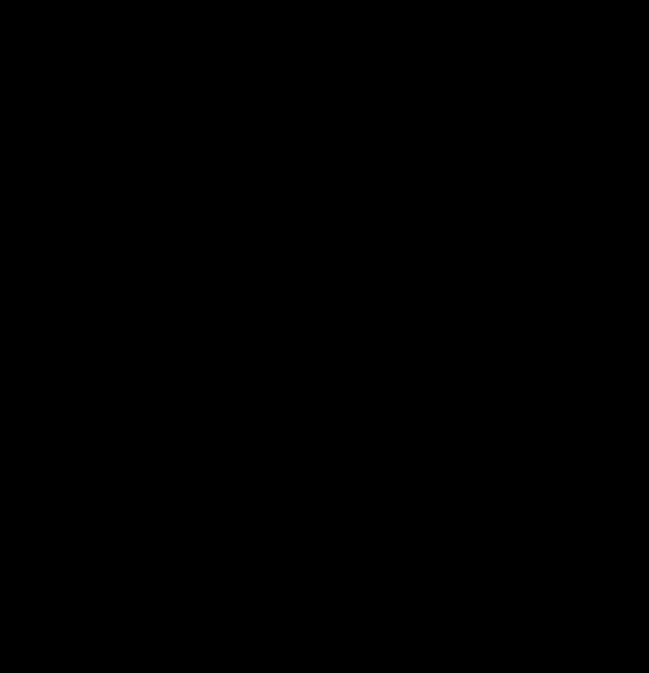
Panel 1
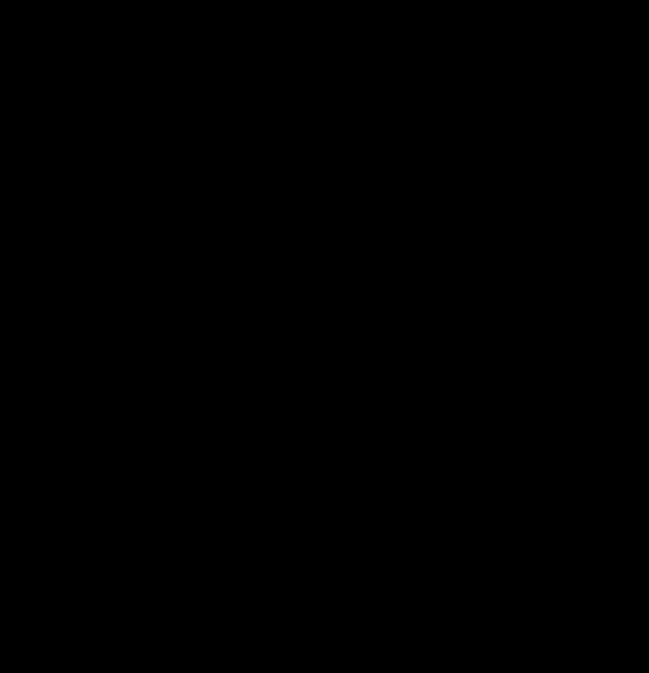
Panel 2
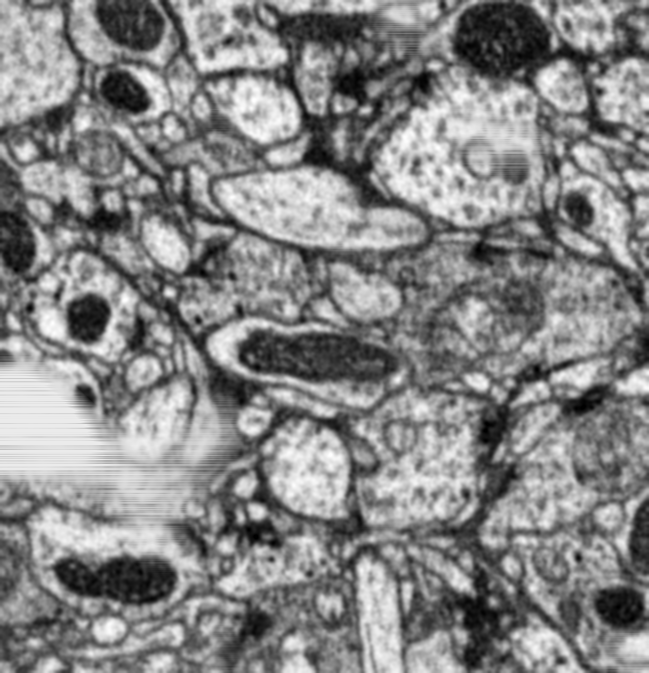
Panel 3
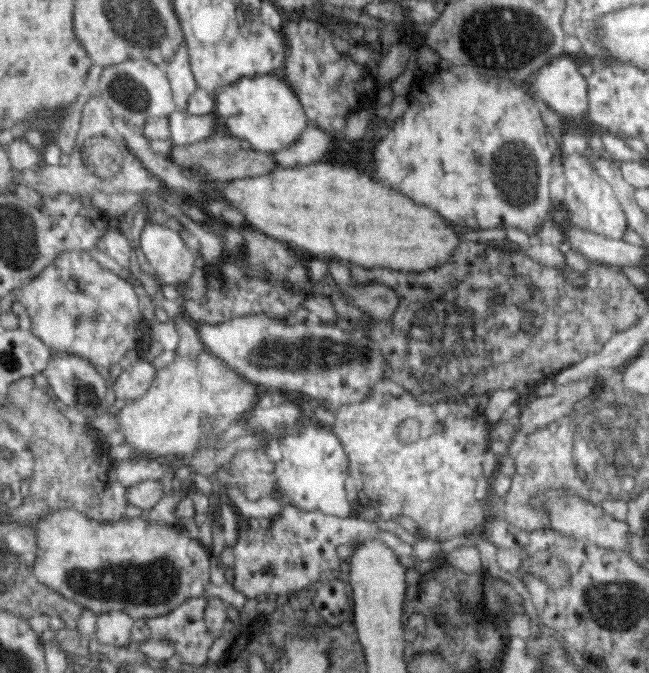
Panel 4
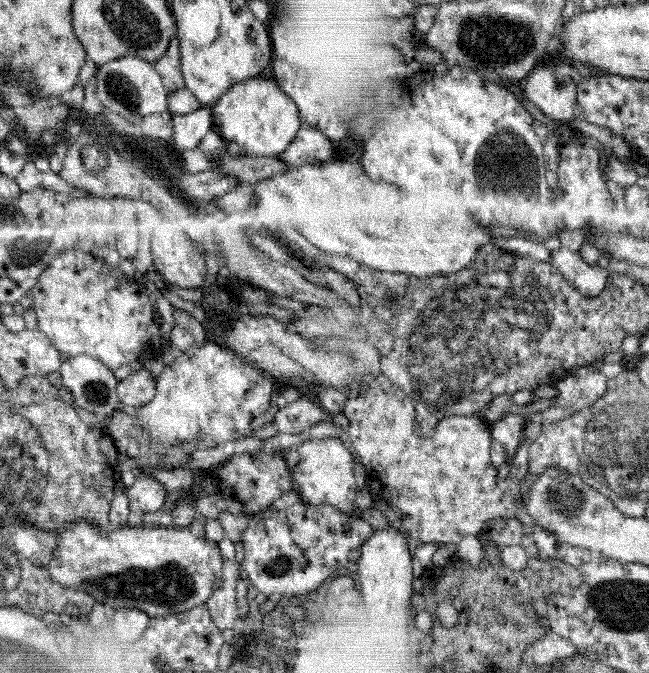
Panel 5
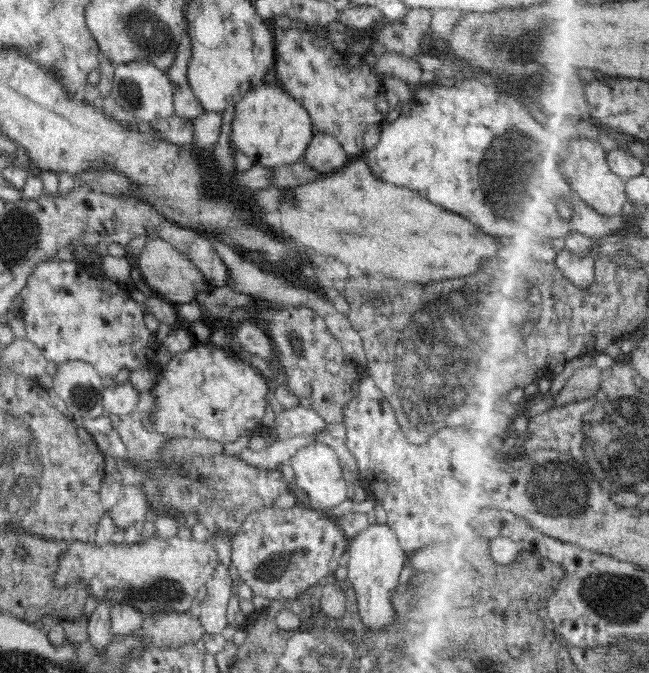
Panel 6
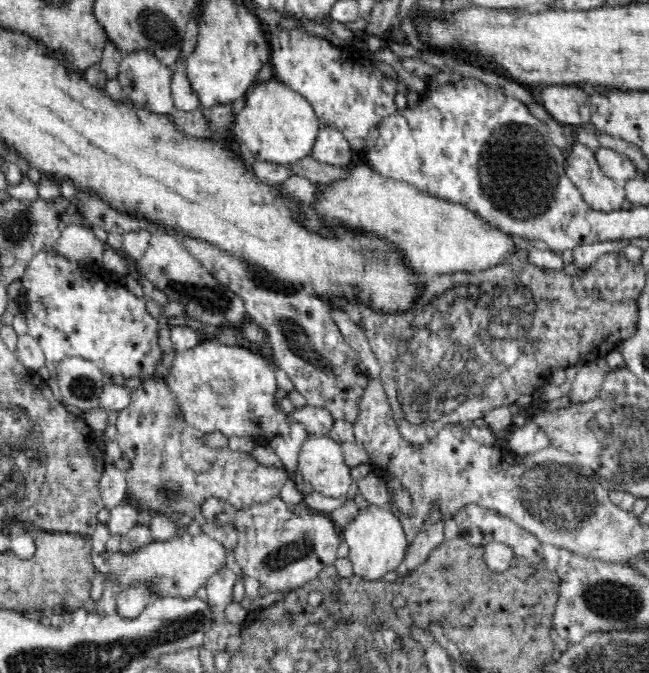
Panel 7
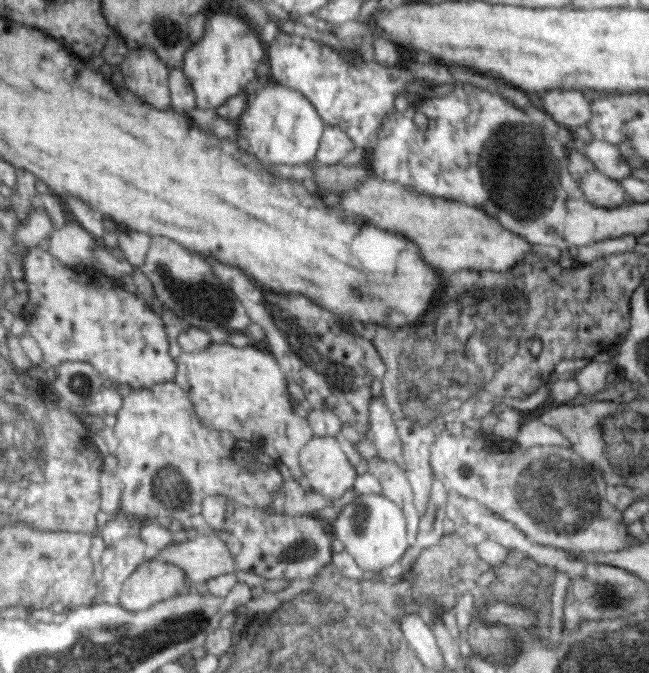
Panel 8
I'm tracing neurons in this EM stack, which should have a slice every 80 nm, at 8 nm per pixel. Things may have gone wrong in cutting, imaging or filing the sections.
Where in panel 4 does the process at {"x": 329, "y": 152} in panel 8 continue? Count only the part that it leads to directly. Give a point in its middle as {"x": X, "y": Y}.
{"x": 314, "y": 145}

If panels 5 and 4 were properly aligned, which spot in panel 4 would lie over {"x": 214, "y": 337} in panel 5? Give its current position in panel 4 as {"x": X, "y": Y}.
{"x": 205, "y": 337}

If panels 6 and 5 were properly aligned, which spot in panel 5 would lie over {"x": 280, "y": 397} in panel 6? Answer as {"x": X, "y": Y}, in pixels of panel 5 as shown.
{"x": 290, "y": 391}

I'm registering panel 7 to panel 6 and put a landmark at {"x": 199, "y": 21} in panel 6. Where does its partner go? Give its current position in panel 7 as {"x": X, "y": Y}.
{"x": 200, "y": 15}

